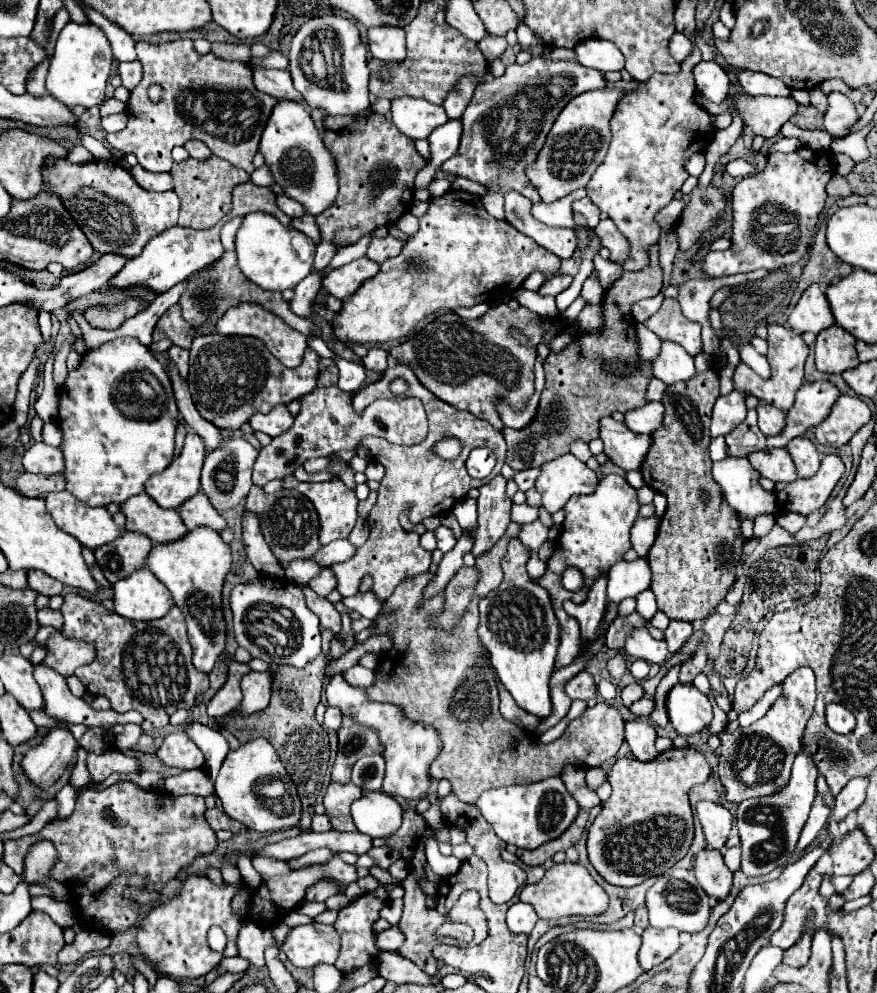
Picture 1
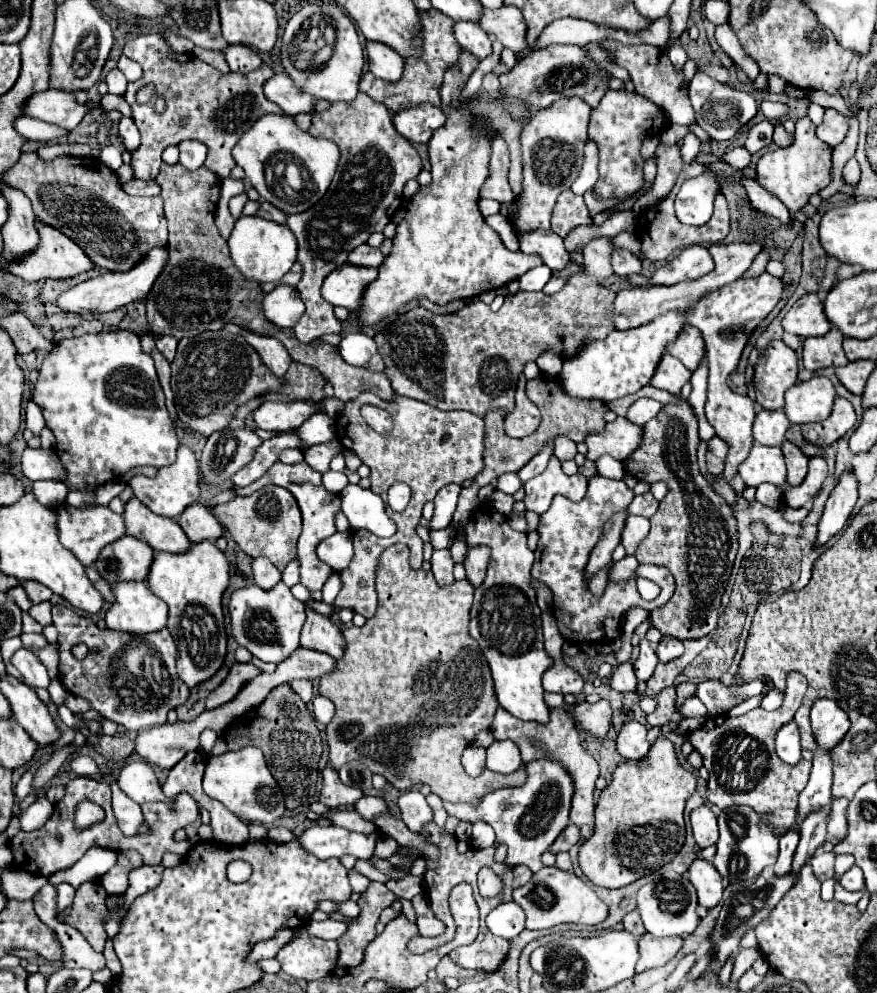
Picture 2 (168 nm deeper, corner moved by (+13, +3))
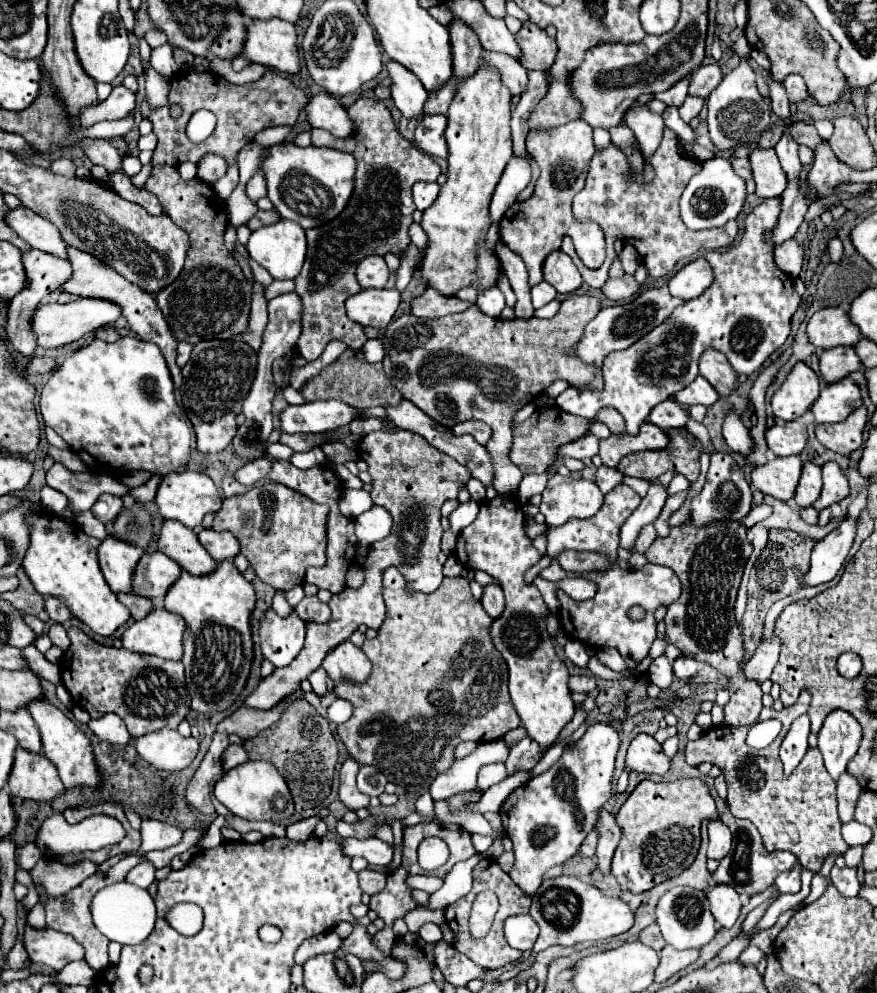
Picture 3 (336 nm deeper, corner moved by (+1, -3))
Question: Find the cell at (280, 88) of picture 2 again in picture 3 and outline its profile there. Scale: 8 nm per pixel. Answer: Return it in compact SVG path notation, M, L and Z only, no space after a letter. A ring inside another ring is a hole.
M321 93L321 95L311 97L305 111L309 115L307 121L313 127L325 129L325 131L329 131L329 133L333 133L335 137L341 137L341 139L355 135L355 123L347 115L347 109L331 95Z

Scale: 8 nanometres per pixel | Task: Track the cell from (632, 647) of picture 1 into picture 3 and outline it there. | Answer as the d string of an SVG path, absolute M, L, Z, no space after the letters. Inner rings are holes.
M657 657L649 667L649 681L659 689L667 689L673 683L673 663L667 657Z

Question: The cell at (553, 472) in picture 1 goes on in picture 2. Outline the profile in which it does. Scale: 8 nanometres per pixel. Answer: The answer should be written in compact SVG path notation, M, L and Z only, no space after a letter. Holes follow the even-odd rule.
M551 455L551 461L547 469L529 479L525 485L525 507L535 513L545 513L551 505L551 499L555 495L563 495L571 501L581 501L587 493L587 477L581 473L565 475L561 469L561 461Z

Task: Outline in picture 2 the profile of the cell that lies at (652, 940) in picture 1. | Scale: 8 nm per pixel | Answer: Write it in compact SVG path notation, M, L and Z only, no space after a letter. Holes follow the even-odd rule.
M645 933L639 939L639 955L641 957L637 963L637 973L665 965L669 959L675 957L675 953L681 949L681 945L683 945L681 937L657 939L651 933Z

